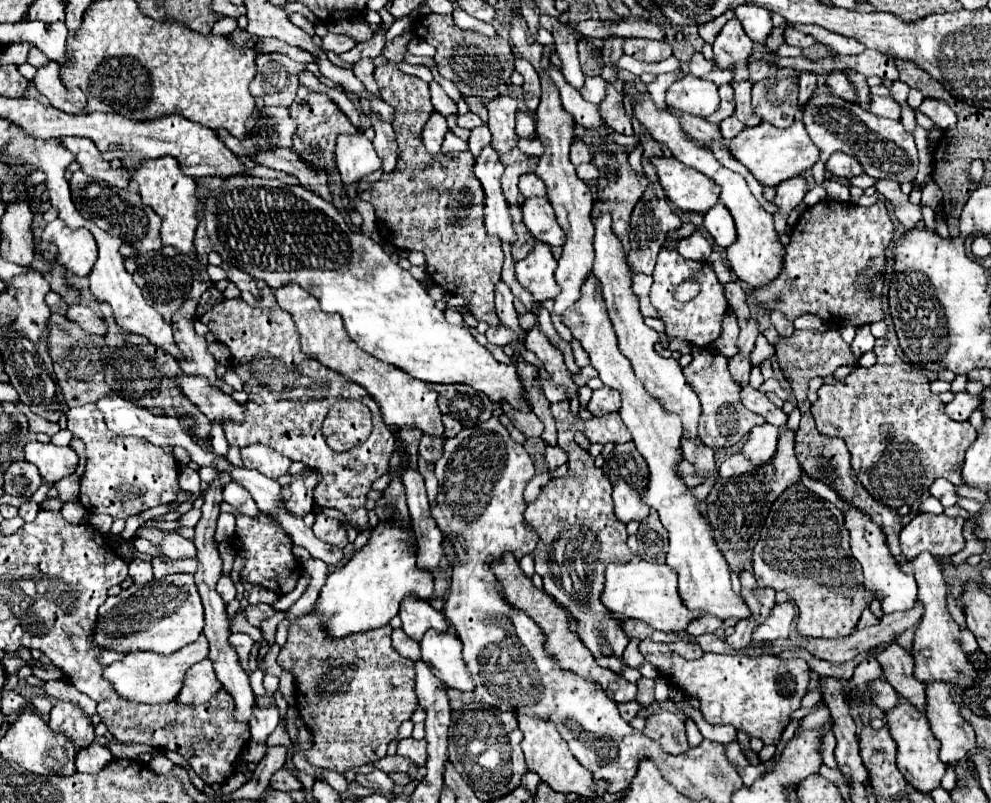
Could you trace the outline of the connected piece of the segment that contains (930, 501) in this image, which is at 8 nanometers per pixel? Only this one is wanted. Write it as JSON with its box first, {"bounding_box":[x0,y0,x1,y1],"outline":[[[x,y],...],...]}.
{"bounding_box":[920,497,944,515],"outline":[[[928,497],[928,499],[920,505],[920,511],[922,511],[922,513],[938,515],[938,513],[942,513],[942,511],[944,511],[944,507],[942,507],[942,503],[940,503],[936,497]]]}

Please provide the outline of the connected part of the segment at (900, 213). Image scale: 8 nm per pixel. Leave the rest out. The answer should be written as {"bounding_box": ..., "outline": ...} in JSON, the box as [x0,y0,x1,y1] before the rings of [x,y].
{"bounding_box":[876,181,922,231],"outline":[[[878,181],[876,183],[876,191],[886,197],[886,201],[892,205],[892,213],[898,219],[900,225],[904,225],[908,231],[914,227],[922,227],[922,207],[920,205],[912,205],[908,195],[904,195],[900,191],[900,185],[894,181]]]}

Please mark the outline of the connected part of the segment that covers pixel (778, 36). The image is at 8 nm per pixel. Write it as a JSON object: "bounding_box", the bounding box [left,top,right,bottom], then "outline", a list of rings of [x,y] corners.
{"bounding_box":[766,27,784,53],"outline":[[[774,27],[774,29],[772,29],[772,33],[770,33],[768,41],[766,41],[766,47],[768,47],[772,53],[776,53],[778,47],[784,43],[782,33],[784,33],[784,27]]]}

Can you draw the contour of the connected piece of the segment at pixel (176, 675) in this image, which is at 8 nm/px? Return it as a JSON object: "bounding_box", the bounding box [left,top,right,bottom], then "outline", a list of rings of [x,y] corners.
{"bounding_box":[102,635,208,703],"outline":[[[200,635],[194,643],[178,649],[176,653],[170,655],[156,655],[156,653],[128,653],[124,659],[114,661],[102,669],[104,677],[110,681],[114,691],[134,703],[164,703],[164,701],[174,701],[176,695],[182,689],[182,681],[186,675],[186,669],[202,659],[208,657],[208,641],[204,635]]]}

